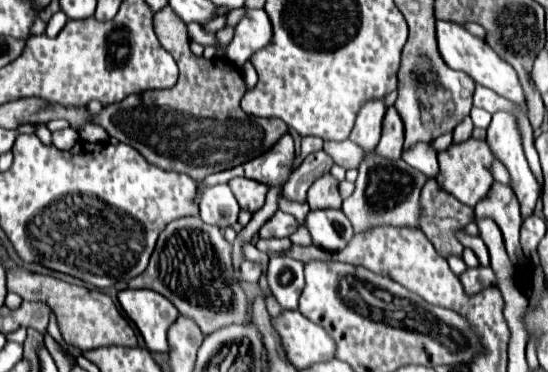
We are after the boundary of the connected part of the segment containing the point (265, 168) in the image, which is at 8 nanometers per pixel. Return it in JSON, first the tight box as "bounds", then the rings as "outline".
{"bounds":[203,132,295,186],"outline":[[[287,132],[285,136],[281,136],[281,140],[277,140],[277,146],[273,146],[269,152],[257,156],[255,160],[249,160],[241,166],[217,172],[207,176],[203,182],[205,184],[221,184],[221,182],[229,182],[235,176],[243,176],[243,178],[251,178],[257,182],[263,182],[267,186],[283,186],[285,180],[291,174],[291,164],[295,158],[295,150],[293,150],[293,138]]]}

